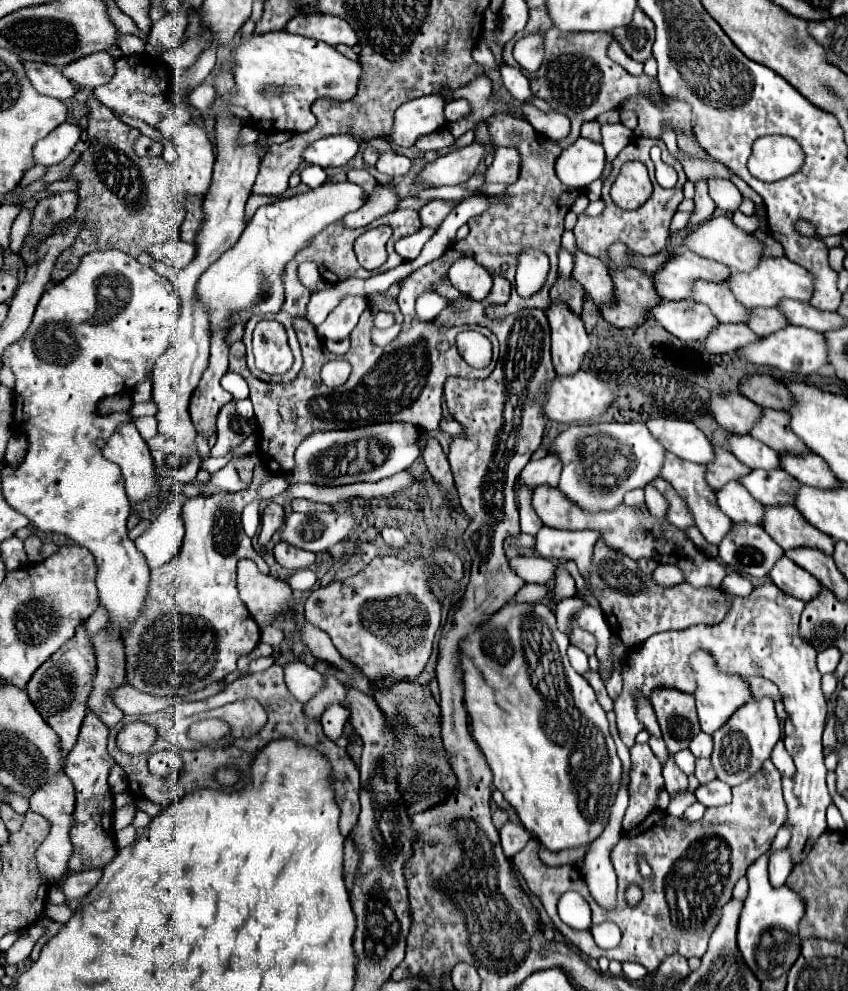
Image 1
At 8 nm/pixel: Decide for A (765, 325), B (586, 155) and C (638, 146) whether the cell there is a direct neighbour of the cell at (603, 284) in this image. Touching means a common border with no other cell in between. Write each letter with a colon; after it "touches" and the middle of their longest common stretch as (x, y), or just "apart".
A: apart
B: apart
C: touches (589, 254)

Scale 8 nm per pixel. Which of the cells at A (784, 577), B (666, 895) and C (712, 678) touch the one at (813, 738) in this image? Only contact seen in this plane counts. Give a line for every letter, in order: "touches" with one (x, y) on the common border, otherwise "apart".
A: touches (787, 592)
B: touches (781, 788)
C: touches (715, 666)

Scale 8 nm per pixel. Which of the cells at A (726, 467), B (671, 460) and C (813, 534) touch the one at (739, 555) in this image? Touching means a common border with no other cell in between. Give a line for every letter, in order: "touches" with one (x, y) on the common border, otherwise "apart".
A: apart
B: touches (726, 534)
C: touches (772, 538)

